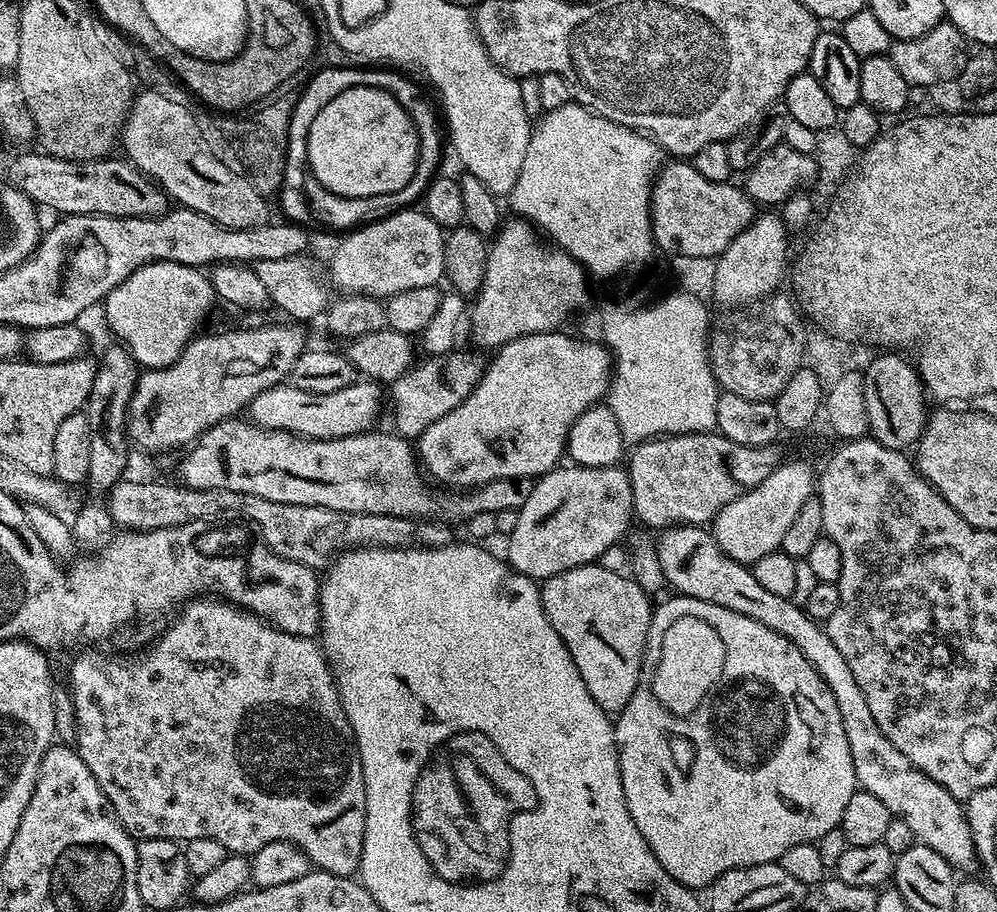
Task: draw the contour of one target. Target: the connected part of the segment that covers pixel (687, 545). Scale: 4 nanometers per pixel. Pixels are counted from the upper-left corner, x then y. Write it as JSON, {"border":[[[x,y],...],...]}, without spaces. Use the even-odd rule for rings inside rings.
{"border":[[[673,524],[663,529],[657,536],[660,537],[657,538],[656,544],[654,540],[654,551],[658,562],[661,563],[662,574],[665,575],[667,583],[671,587],[676,587],[675,591],[679,595],[693,596],[699,600],[710,602],[714,606],[722,606],[726,610],[746,614],[748,618],[754,618],[767,628],[792,640],[794,646],[798,646],[798,650],[802,650],[802,654],[818,670],[818,674],[824,679],[826,686],[830,686],[830,690],[834,694],[834,702],[838,702],[838,714],[842,714],[842,730],[846,730],[846,742],[850,742],[850,758],[854,758],[854,774],[857,785],[863,791],[874,794],[874,798],[880,799],[886,805],[886,810],[892,812],[893,817],[904,820],[906,826],[910,826],[910,830],[914,830],[917,841],[930,846],[930,850],[942,854],[942,858],[946,858],[946,862],[952,869],[959,870],[961,873],[964,871],[964,874],[971,873],[968,871],[974,866],[977,867],[978,857],[965,805],[957,800],[954,794],[950,794],[948,790],[938,786],[938,782],[934,782],[934,778],[930,778],[922,770],[918,770],[918,766],[914,766],[914,762],[910,762],[910,758],[906,758],[906,754],[902,754],[902,750],[898,750],[898,746],[894,746],[894,742],[890,742],[890,738],[886,738],[886,734],[882,734],[882,730],[878,730],[878,722],[874,722],[874,714],[870,714],[870,706],[866,702],[866,694],[862,694],[862,686],[858,686],[846,658],[842,658],[838,646],[834,646],[834,642],[830,642],[827,631],[817,621],[811,620],[795,599],[778,598],[778,594],[770,594],[770,590],[764,589],[755,580],[749,565],[739,564],[737,560],[720,551],[720,544],[707,527],[699,524]]]}

